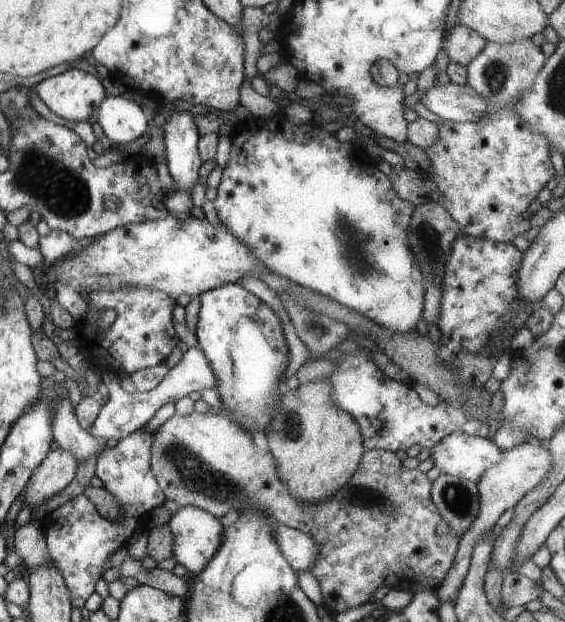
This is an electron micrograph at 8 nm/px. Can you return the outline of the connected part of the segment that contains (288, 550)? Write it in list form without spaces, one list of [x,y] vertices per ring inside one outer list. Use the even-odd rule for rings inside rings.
[[[277,525],[274,530],[274,540],[280,546],[284,558],[288,560],[290,567],[296,571],[308,571],[312,564],[318,560],[318,544],[312,536],[303,534],[300,530]]]

